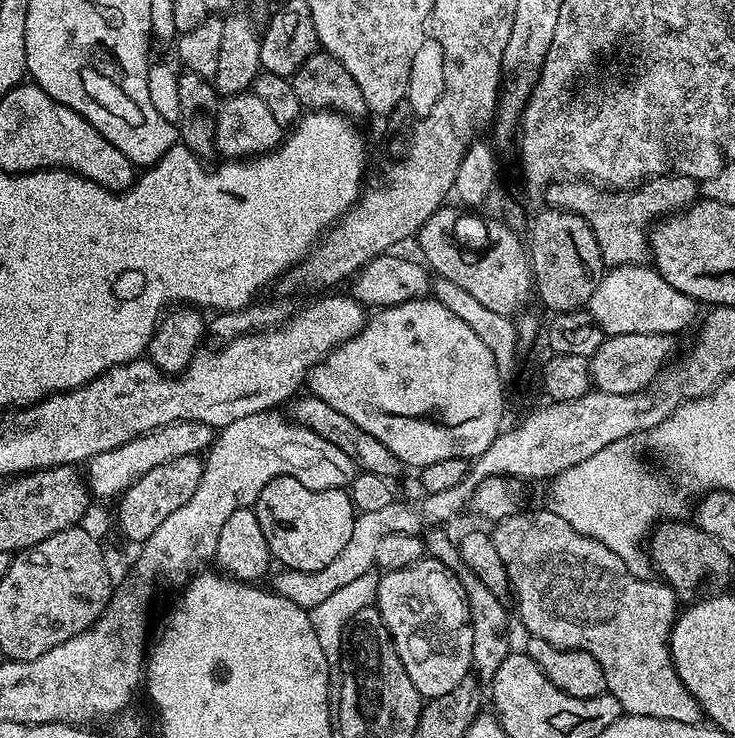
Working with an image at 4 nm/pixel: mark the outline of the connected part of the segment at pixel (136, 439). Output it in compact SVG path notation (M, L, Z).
M175 420L173 424L154 428L141 436L132 436L117 448L108 448L105 452L104 449L97 451L96 455L87 461L86 487L93 497L119 497L136 480L141 480L147 472L154 470L154 466L174 464L178 458L199 457L207 453L213 439L214 430L210 425L197 420Z

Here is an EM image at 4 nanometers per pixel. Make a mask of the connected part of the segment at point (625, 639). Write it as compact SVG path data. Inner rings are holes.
M521 510L499 521L493 528L496 529L491 529L490 539L494 550L498 550L498 558L502 558L506 580L512 583L512 592L516 595L516 612L528 636L537 636L559 648L590 654L598 661L598 666L602 666L602 674L610 676L610 686L614 686L612 692L626 692L622 690L622 684L634 682L640 668L644 672L648 664L648 684L654 684L654 700L656 696L687 694L688 688L680 681L672 664L670 641L672 625L678 615L678 597L669 584L656 578L643 580L635 576L628 569L631 568L629 561L618 558L618 554L602 546L602 542L574 530L570 522L566 522L566 518L554 510Z

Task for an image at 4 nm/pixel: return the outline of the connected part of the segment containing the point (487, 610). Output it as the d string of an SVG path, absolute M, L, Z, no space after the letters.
M432 526L432 529L428 532L428 537L426 535L423 537L422 544L425 549L428 547L427 555L431 559L438 560L441 564L445 564L446 567L452 569L462 582L464 596L470 606L472 629L474 630L472 672L481 681L491 682L498 666L502 666L502 662L507 658L510 651L510 645L508 645L508 612L504 609L503 602L496 597L495 587L492 584L482 582L482 578L478 578L478 574L464 563L464 557L457 541L455 539L451 540L442 529L444 528L440 526Z

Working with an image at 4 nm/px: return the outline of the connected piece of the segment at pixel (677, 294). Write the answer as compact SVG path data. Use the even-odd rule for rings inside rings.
M644 264L639 265L617 265L609 269L601 277L594 294L588 300L586 305L591 321L602 330L607 336L617 336L618 334L648 334L648 333L666 333L675 335L679 331L688 327L694 320L699 305L696 300L690 299L688 295L670 286L665 279L662 279L660 273L653 267Z

